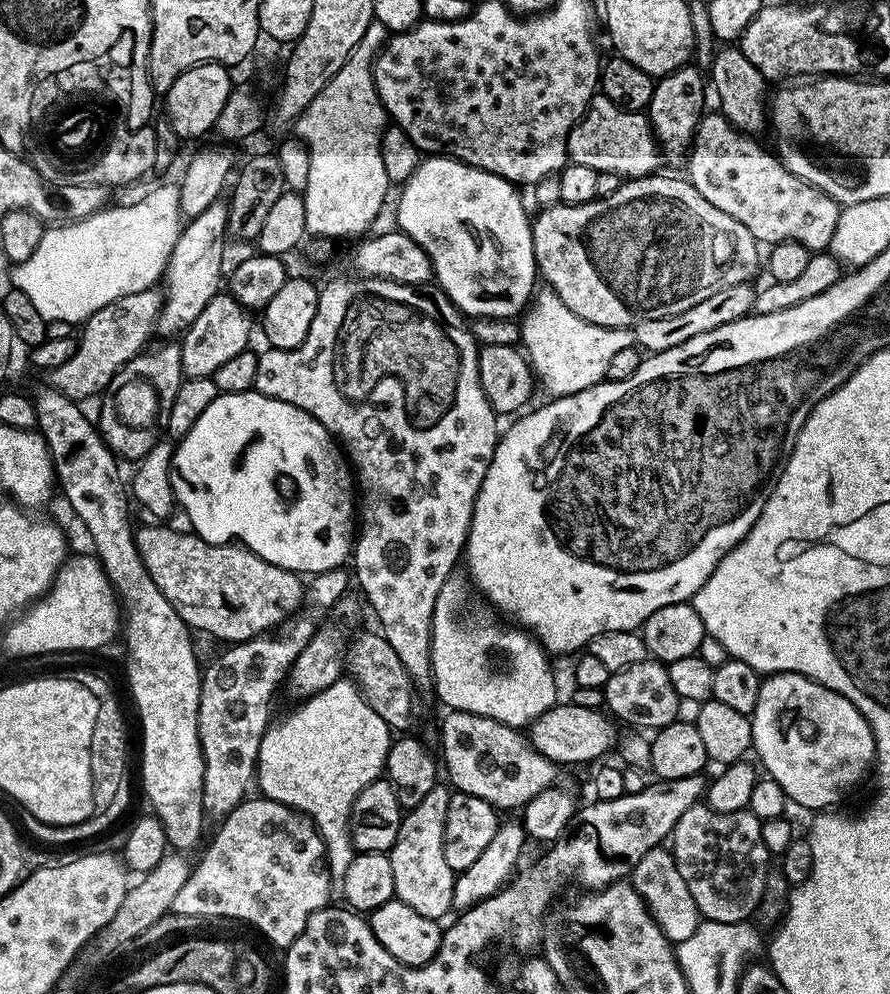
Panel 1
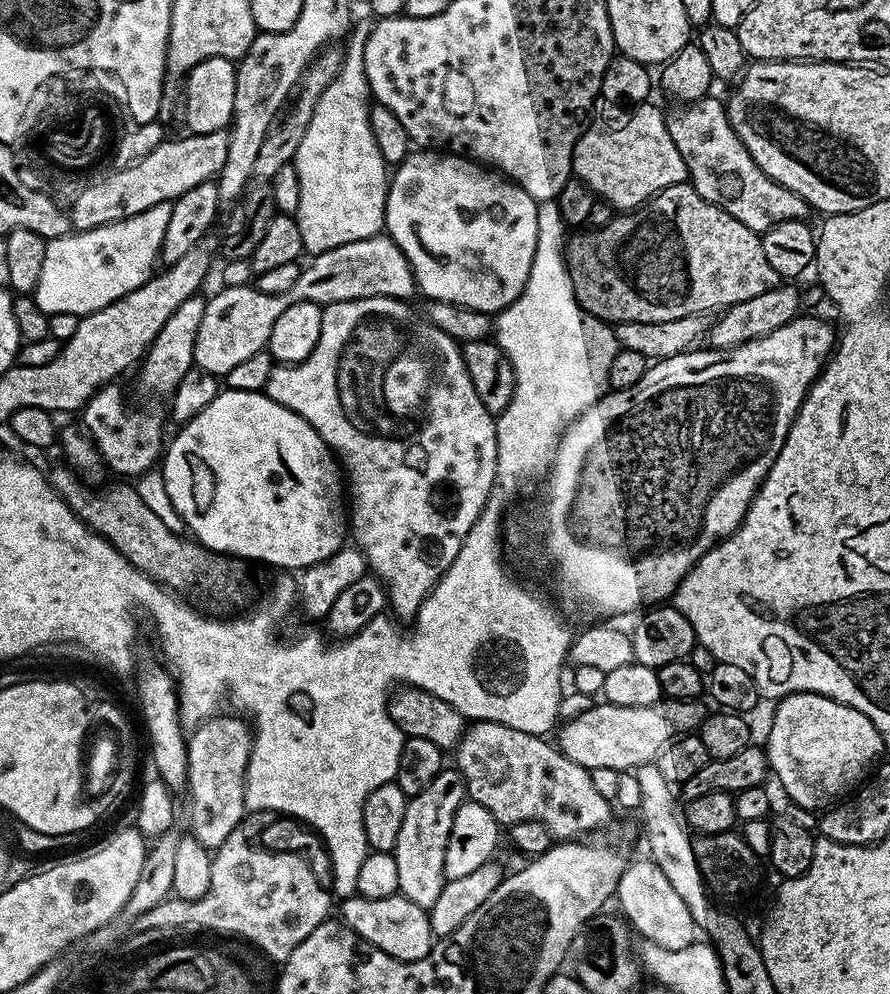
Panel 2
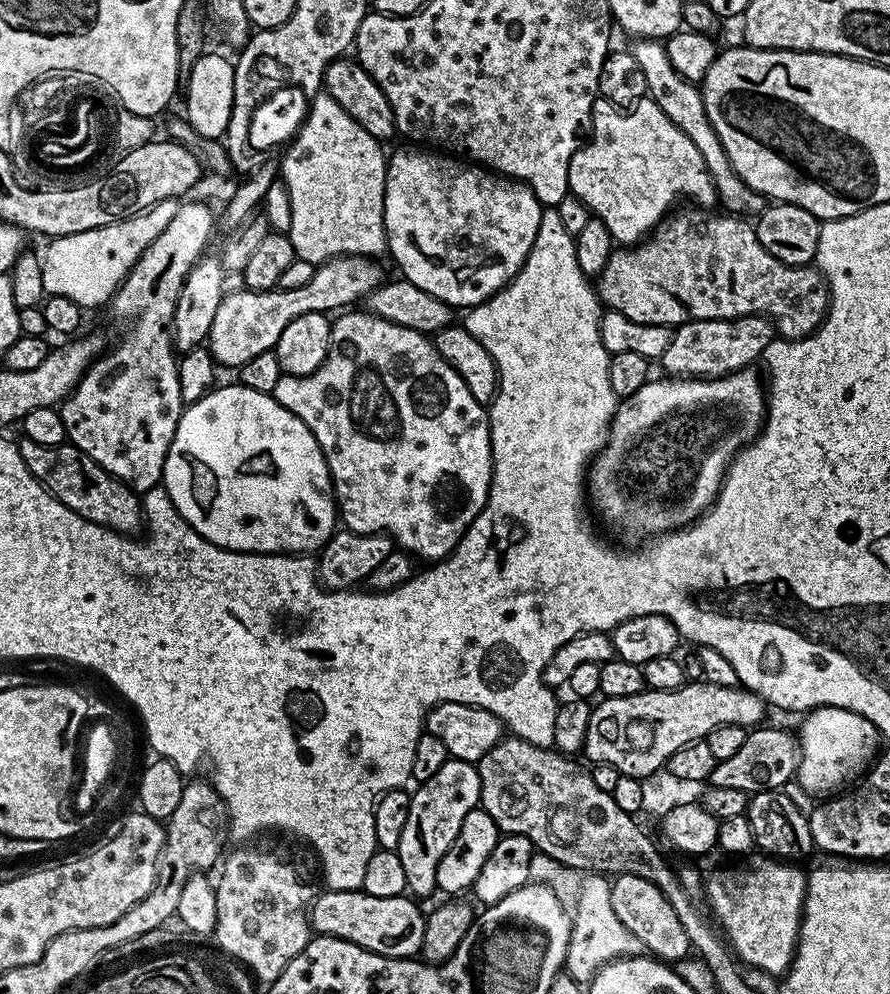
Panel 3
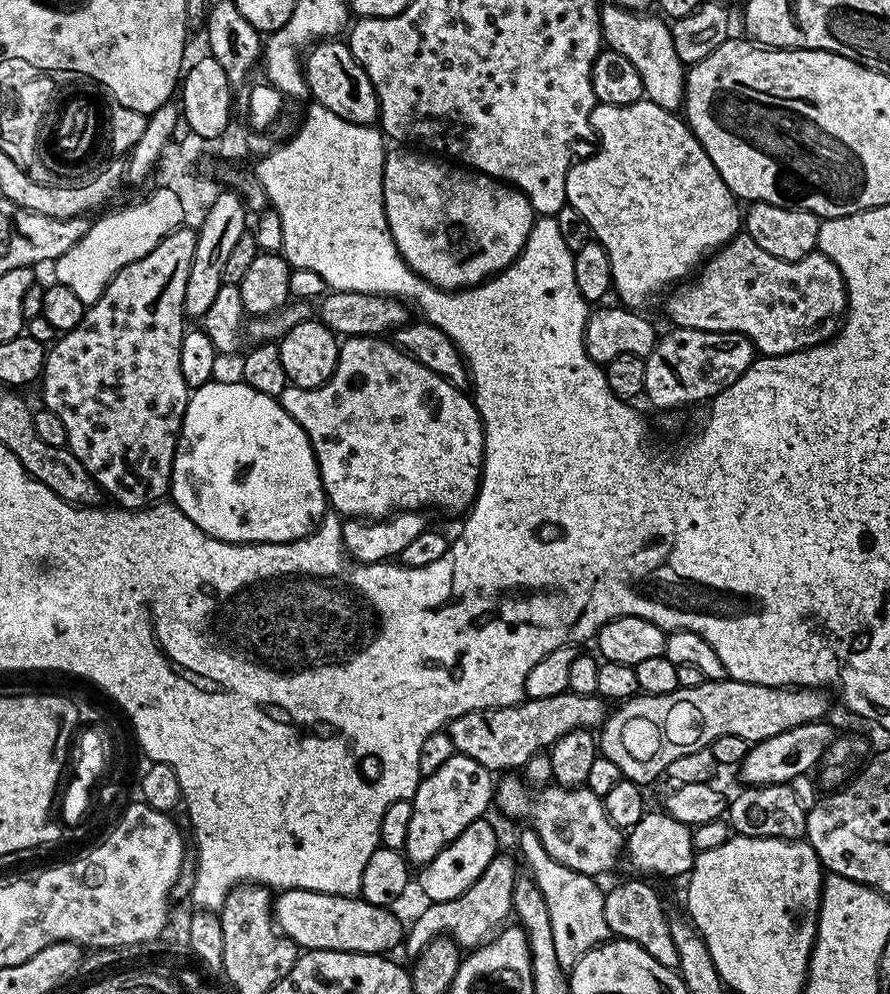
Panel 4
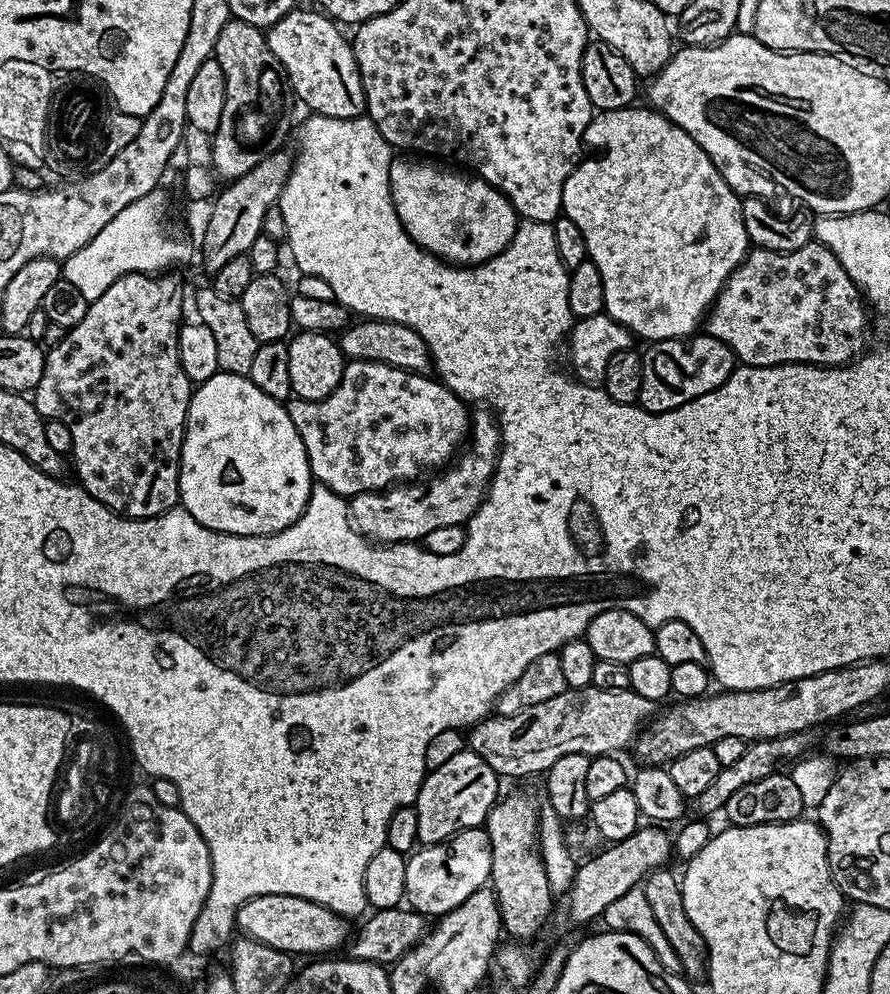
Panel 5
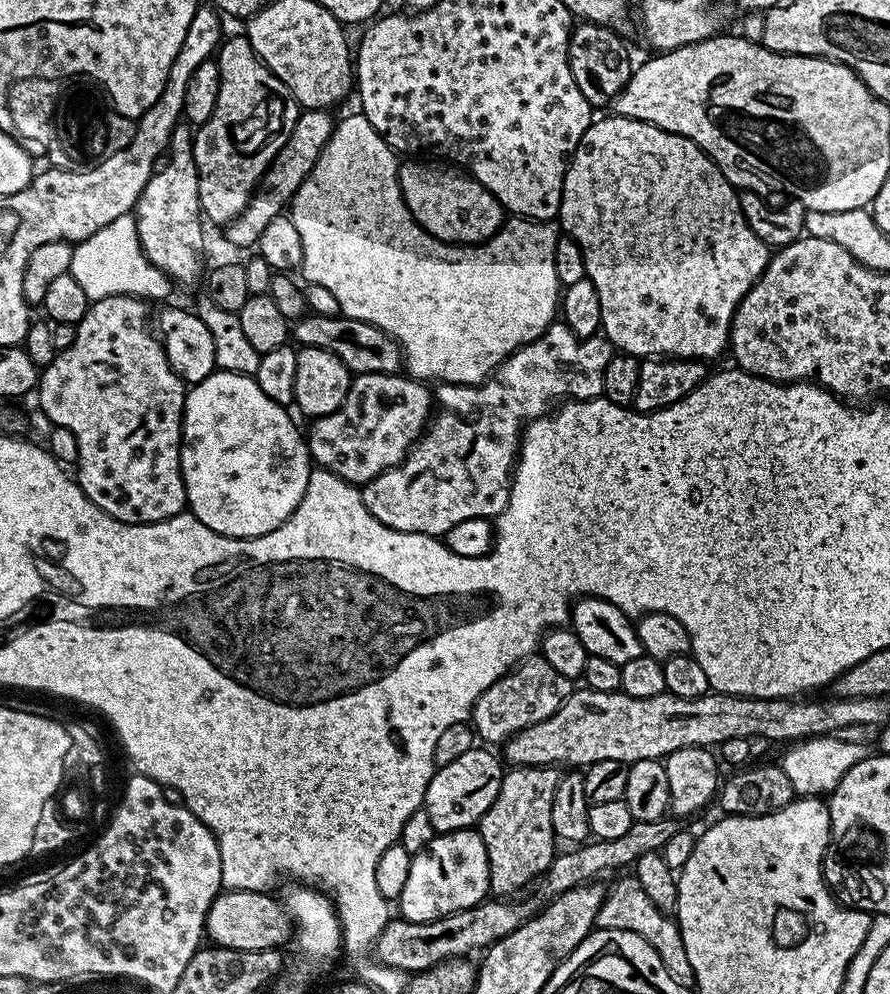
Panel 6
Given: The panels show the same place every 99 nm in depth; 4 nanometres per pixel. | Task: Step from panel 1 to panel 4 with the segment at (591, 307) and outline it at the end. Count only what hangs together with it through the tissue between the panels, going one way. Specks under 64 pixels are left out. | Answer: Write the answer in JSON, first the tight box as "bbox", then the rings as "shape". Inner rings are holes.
{"bbox":[667,234,848,356],"shape":[[[737,234],[731,242],[717,248],[691,279],[677,283],[667,296],[668,316],[675,327],[745,335],[762,356],[785,356],[825,344],[840,331],[848,306],[844,279],[828,256],[817,250],[801,260],[774,258],[774,254],[766,254],[747,234]]]}

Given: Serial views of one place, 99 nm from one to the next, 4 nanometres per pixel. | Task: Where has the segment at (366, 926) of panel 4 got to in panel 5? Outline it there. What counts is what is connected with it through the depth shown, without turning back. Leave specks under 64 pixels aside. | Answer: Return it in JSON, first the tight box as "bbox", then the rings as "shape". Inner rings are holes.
{"bbox":[235,894,349,958],"shape":[[[282,894],[255,896],[247,900],[236,912],[235,927],[240,928],[245,937],[257,940],[266,946],[274,946],[274,950],[282,950],[297,957],[308,955],[320,958],[332,954],[335,948],[343,949],[349,943],[349,921],[334,910],[322,906],[318,902],[310,902],[306,898],[294,898]]]}

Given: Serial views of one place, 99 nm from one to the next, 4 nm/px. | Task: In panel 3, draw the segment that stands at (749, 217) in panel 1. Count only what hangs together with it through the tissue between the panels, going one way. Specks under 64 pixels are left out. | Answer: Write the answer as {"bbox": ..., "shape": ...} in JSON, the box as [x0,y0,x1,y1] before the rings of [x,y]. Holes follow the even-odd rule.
{"bbox":[630,40,766,214],"shape":[[[636,40],[633,45],[631,45],[630,51],[634,62],[638,62],[638,66],[646,78],[648,96],[660,107],[662,114],[666,114],[666,118],[670,118],[670,122],[674,122],[674,126],[678,126],[678,130],[682,130],[682,134],[686,134],[686,138],[690,138],[690,142],[694,142],[694,146],[698,146],[698,154],[702,154],[702,162],[706,162],[706,170],[716,187],[717,201],[721,205],[724,203],[728,207],[725,209],[732,214],[763,212],[766,207],[765,197],[759,196],[753,188],[746,186],[746,182],[742,182],[742,178],[738,178],[738,174],[730,166],[728,155],[718,134],[714,134],[714,130],[706,118],[703,91],[693,81],[682,78],[674,70],[674,66],[670,66],[670,58],[661,41]]]}

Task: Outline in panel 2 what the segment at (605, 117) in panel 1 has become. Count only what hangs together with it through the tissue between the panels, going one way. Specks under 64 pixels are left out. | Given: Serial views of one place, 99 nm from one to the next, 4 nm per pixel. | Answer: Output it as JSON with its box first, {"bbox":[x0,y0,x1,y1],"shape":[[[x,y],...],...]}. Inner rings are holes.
{"bbox":[572,102,688,210],"shape":[[[652,102],[637,104],[629,112],[632,113],[613,128],[608,124],[589,123],[572,151],[575,179],[616,210],[639,208],[666,186],[688,180],[686,162],[682,162],[682,154],[678,154],[678,146],[670,138],[665,113],[660,113]]]}

